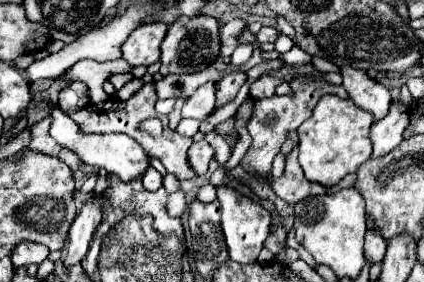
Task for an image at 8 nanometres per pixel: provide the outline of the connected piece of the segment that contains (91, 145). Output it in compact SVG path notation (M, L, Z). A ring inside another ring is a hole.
M51 107L49 113L51 113L51 117L53 117L51 137L53 137L57 143L61 143L61 145L71 147L71 151L75 151L75 153L83 159L83 163L93 165L93 167L101 167L101 169L105 169L107 173L117 175L117 177L119 177L121 181L125 181L125 183L135 181L135 179L141 179L141 177L147 173L147 169L151 167L151 161L149 161L147 153L143 151L143 147L141 147L135 139L131 139L131 137L127 137L127 135L123 135L123 133L85 135L85 133L79 131L77 123L75 123L73 119L69 119L69 115L65 115L59 107Z

